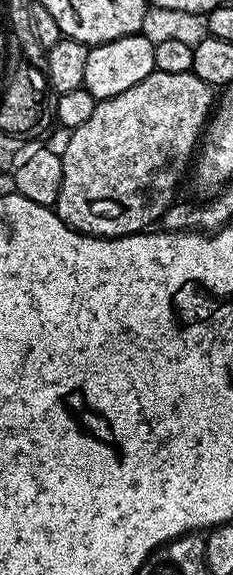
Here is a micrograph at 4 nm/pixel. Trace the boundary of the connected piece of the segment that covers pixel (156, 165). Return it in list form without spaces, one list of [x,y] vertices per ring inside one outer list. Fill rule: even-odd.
[[[153,71],[142,79],[142,83],[134,83],[122,95],[114,95],[97,100],[94,107],[94,115],[82,123],[82,127],[71,130],[67,134],[68,142],[65,143],[64,149],[60,153],[60,162],[62,163],[62,187],[58,191],[58,199],[55,203],[56,214],[79,233],[86,233],[93,237],[125,237],[127,233],[143,233],[149,228],[151,221],[159,222],[164,213],[177,200],[176,188],[180,185],[180,180],[184,177],[184,172],[189,172],[190,166],[194,161],[194,154],[198,149],[198,142],[206,128],[206,122],[214,109],[214,89],[213,86],[207,85],[202,79],[198,79],[190,73],[167,73],[166,71]]]

